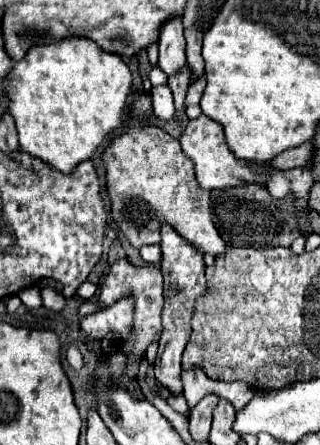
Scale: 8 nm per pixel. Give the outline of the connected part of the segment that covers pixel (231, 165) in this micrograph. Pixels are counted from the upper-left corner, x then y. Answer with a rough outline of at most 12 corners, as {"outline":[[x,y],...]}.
{"outline":[[205,114],[179,138],[203,190],[263,184],[273,166],[245,166]]}

